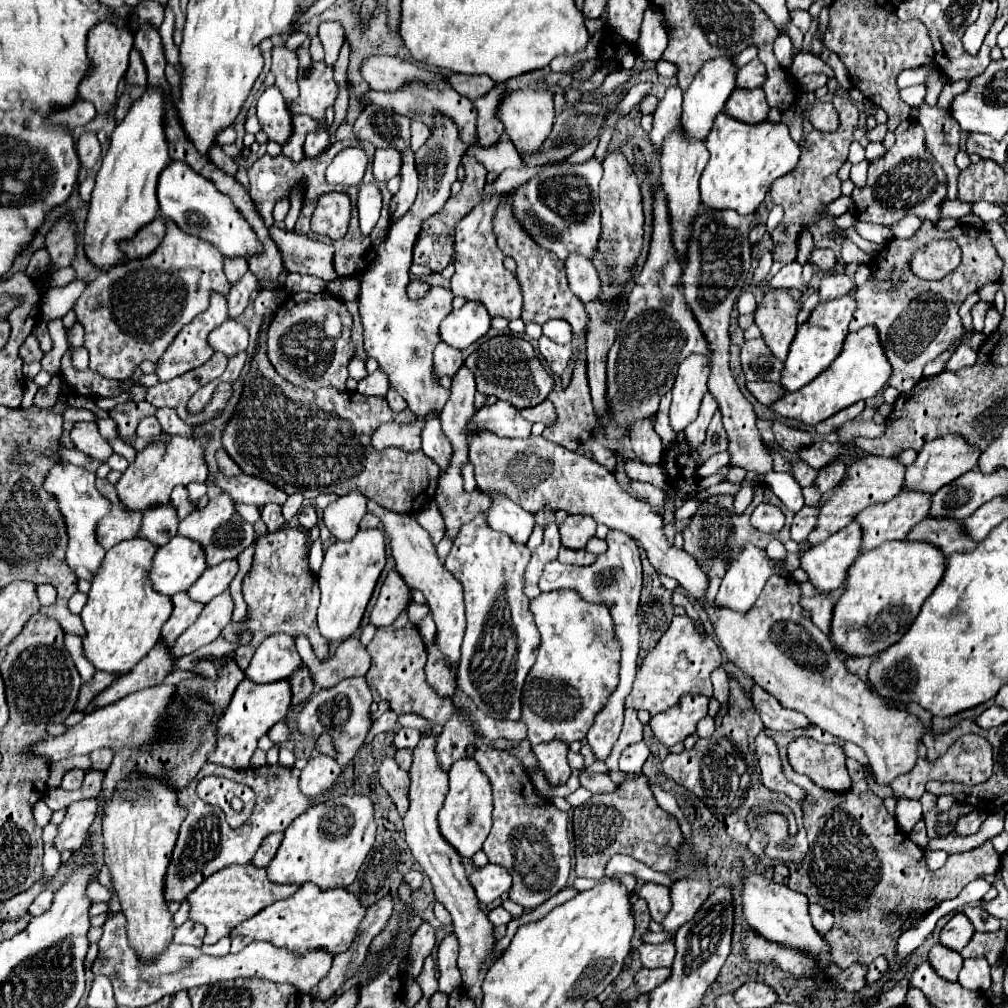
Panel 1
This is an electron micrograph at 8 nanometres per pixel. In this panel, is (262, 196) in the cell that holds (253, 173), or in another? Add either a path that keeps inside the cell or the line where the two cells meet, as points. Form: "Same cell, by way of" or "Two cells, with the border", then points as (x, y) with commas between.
Same cell, by way of (255, 192)

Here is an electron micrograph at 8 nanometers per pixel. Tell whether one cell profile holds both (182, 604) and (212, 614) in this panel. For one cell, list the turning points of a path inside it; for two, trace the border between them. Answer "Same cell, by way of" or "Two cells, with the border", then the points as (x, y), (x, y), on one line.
Two cells, with the border (168, 647), (189, 626), (193, 625), (193, 622), (203, 611), (204, 605)

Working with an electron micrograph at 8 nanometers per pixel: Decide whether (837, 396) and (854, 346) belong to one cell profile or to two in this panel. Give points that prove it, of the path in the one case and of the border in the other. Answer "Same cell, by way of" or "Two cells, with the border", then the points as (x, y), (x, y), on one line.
Same cell, by way of (842, 395)

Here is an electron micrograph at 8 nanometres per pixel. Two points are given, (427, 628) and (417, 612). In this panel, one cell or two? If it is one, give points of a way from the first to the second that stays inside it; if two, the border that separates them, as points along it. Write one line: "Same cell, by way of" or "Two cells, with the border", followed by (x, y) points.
Two cells, with the border (417, 625), (420, 624), (430, 612)

